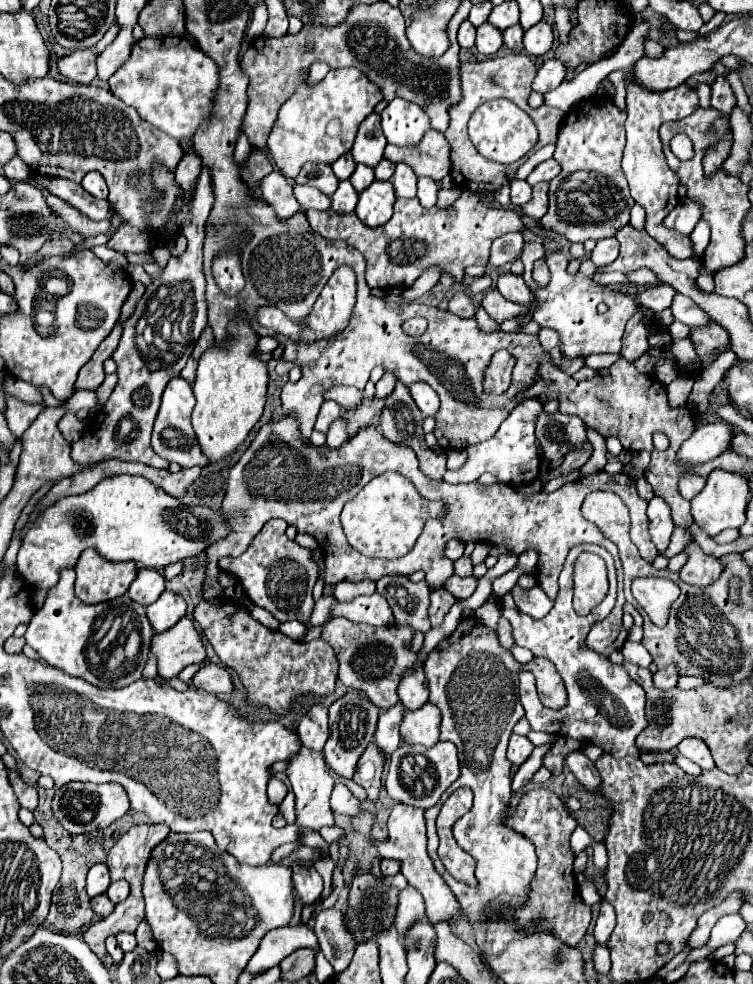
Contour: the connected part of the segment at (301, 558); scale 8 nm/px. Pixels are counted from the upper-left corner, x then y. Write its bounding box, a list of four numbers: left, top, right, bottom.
[219,518,319,622]

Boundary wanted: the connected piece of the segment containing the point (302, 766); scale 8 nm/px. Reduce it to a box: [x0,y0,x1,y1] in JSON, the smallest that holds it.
[287,748,335,832]

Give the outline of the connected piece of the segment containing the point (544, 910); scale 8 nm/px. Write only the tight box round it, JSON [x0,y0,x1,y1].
[507,788,591,946]

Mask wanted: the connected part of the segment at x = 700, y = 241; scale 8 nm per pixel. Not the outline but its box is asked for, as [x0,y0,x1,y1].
[691,222,709,260]

